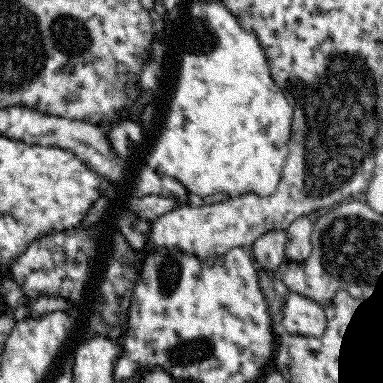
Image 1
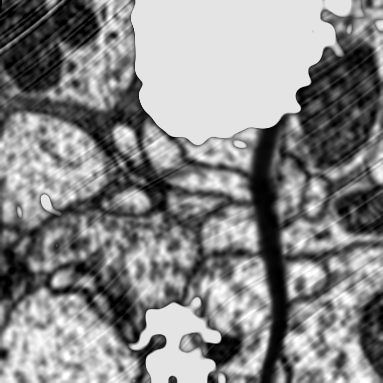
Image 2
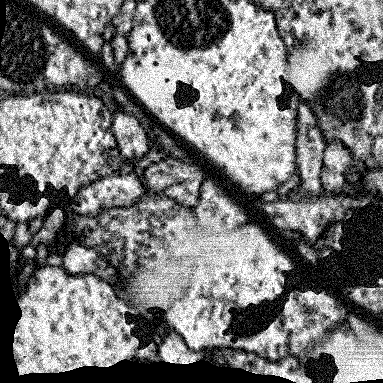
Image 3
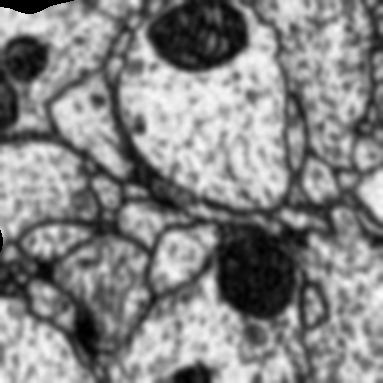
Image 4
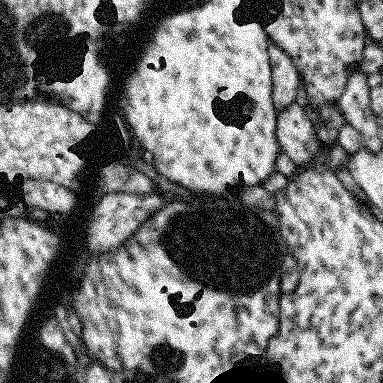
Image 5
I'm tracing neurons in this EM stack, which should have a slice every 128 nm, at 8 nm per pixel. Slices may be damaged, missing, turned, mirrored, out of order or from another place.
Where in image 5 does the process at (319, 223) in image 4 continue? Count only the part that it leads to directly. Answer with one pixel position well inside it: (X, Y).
(276, 181)

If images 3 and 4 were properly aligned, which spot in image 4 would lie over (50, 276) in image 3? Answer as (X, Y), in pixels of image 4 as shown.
(10, 314)

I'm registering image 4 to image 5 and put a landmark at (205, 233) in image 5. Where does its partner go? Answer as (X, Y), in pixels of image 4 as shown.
(231, 262)

